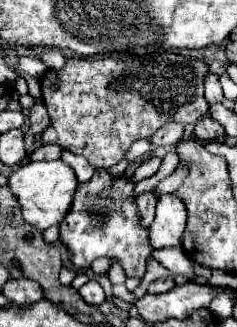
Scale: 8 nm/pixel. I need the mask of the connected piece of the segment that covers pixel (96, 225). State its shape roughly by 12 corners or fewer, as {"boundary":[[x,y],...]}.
{"boundary":[[96,168],[60,242],[76,270],[108,256],[142,278],[152,258],[134,182]]}

